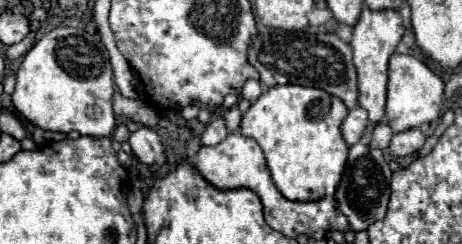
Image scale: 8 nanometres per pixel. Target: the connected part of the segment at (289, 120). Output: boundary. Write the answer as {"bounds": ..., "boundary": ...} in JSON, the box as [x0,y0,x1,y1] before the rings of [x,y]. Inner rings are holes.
{"bounds":[241,84,347,202],"boundary":[[[285,84],[285,86],[273,86],[267,92],[263,92],[251,108],[243,114],[241,120],[241,134],[247,138],[253,138],[259,142],[267,166],[271,170],[271,178],[277,186],[277,190],[293,202],[315,202],[321,198],[331,198],[335,194],[335,188],[341,180],[345,162],[347,162],[347,144],[339,132],[339,124],[343,122],[343,116],[347,116],[347,106],[319,90],[319,88],[305,88],[305,86],[295,86],[295,84]]]}

